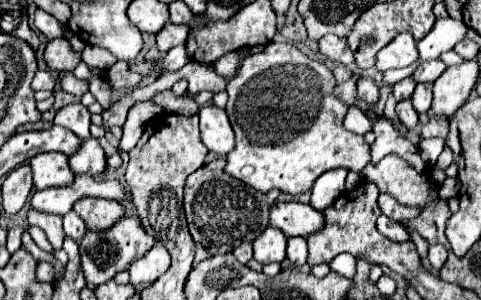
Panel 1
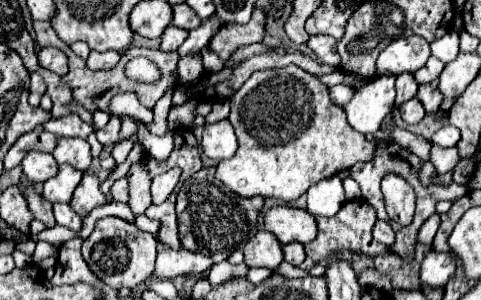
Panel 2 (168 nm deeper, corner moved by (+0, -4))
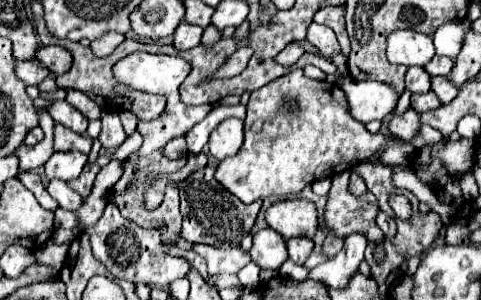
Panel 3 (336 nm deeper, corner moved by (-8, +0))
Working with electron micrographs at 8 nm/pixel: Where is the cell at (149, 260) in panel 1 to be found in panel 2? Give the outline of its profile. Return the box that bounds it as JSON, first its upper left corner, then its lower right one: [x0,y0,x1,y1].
[150,250,214,280]

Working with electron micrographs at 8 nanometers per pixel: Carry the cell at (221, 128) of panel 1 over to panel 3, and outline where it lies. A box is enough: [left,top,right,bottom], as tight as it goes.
[208,118,244,160]

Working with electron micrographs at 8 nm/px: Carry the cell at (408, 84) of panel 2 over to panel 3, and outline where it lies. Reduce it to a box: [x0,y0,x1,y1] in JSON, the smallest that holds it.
[406,66,432,94]

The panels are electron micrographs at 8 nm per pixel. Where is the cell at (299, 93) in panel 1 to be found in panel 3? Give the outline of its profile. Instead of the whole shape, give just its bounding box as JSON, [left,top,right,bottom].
[214,70,414,204]

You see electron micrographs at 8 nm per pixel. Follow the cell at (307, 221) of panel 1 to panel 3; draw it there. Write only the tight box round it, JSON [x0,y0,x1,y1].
[266,198,318,238]

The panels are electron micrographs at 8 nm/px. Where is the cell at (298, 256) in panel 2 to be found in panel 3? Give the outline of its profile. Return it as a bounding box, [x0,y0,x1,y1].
[286,238,314,264]

